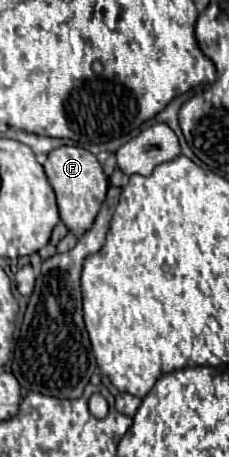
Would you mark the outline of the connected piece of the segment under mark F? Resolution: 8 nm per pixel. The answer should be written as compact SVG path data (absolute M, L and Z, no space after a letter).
M61 146L61 148L55 148L47 156L47 162L43 168L45 168L45 174L49 178L51 188L57 194L57 206L59 206L61 222L77 238L83 236L93 226L93 220L101 208L101 202L105 200L105 194L107 194L107 176L103 174L101 164L85 148Z

